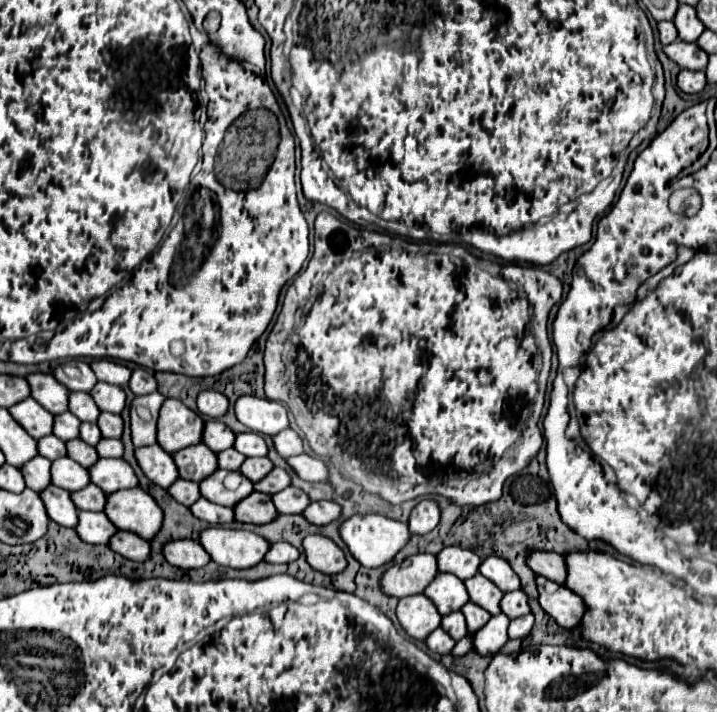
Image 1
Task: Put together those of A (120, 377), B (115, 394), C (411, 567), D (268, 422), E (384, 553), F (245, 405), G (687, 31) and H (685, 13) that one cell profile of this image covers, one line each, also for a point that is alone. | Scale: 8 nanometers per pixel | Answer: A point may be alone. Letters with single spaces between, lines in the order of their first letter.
A
B
C
D F
E
G H

